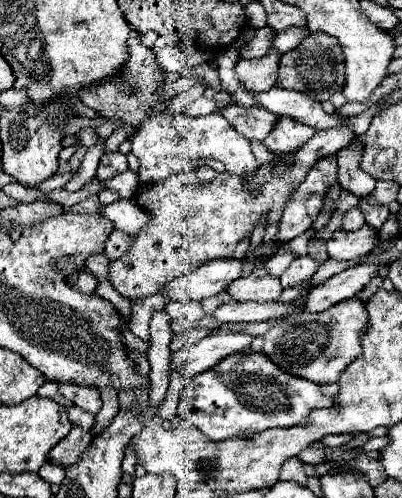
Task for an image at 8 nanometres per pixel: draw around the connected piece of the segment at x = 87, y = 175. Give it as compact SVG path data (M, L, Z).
M99 137L97 143L87 149L87 155L85 155L85 159L83 159L79 171L77 171L77 177L71 179L71 181L65 185L67 191L79 191L83 185L87 185L91 179L95 179L97 165L99 165L99 159L101 159L101 155L103 155L103 149L105 149L105 139Z

